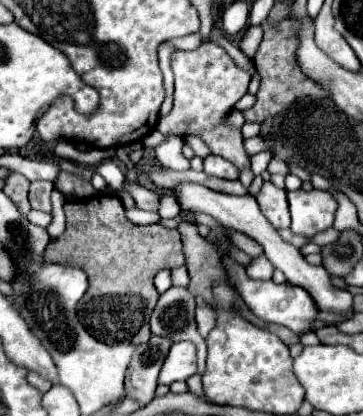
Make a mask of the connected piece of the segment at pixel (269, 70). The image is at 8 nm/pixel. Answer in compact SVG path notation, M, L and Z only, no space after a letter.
M264 20L260 24L260 28L264 30L264 38L262 38L262 48L268 48L268 56L258 56L254 58L256 70L260 74L260 88L256 94L256 104L250 110L244 110L244 118L246 120L258 120L262 122L268 116L276 116L278 112L282 112L284 108L288 108L294 100L302 98L302 96L310 96L310 98L324 98L326 92L314 84L312 80L308 80L300 66L296 64L296 24L292 24L292 20L282 20L282 22L270 22Z

